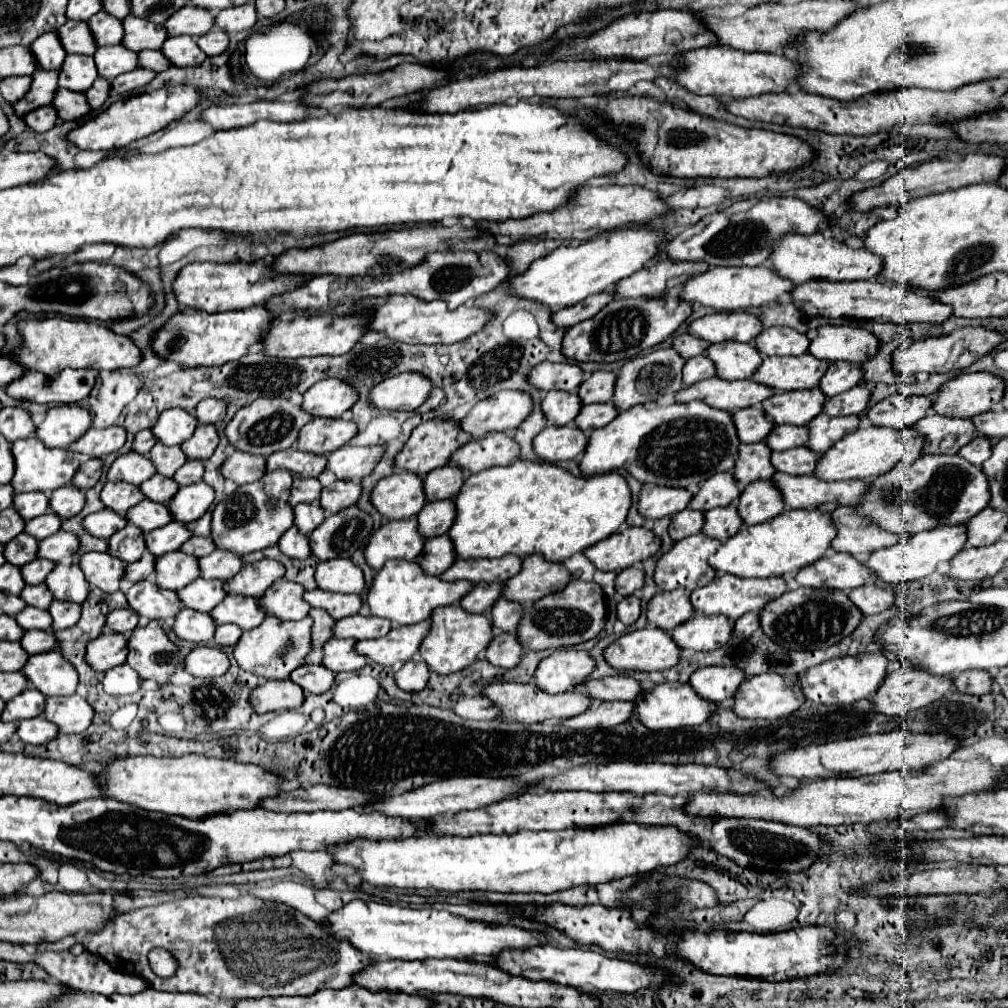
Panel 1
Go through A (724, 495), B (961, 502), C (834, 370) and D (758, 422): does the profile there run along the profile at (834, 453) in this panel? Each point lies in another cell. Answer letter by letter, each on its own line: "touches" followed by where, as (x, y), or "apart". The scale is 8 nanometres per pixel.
A: apart
B: touches (893, 467)
C: apart
D: apart

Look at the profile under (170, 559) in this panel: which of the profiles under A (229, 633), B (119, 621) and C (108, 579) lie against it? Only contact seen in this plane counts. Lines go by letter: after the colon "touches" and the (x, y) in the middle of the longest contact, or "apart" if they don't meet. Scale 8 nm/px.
A: apart
B: apart
C: apart

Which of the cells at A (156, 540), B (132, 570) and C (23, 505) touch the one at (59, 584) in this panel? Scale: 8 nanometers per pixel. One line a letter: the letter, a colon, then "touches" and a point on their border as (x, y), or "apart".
A: apart
B: apart
C: apart

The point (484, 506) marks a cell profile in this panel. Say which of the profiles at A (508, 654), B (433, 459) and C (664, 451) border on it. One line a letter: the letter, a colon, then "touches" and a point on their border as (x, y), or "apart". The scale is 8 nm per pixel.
A: apart
B: apart
C: touches (599, 474)

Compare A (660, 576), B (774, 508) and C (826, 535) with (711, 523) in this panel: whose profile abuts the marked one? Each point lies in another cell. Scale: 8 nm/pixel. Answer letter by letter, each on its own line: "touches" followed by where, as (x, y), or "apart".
A: touches (710, 537)
B: touches (739, 514)
C: touches (733, 535)

